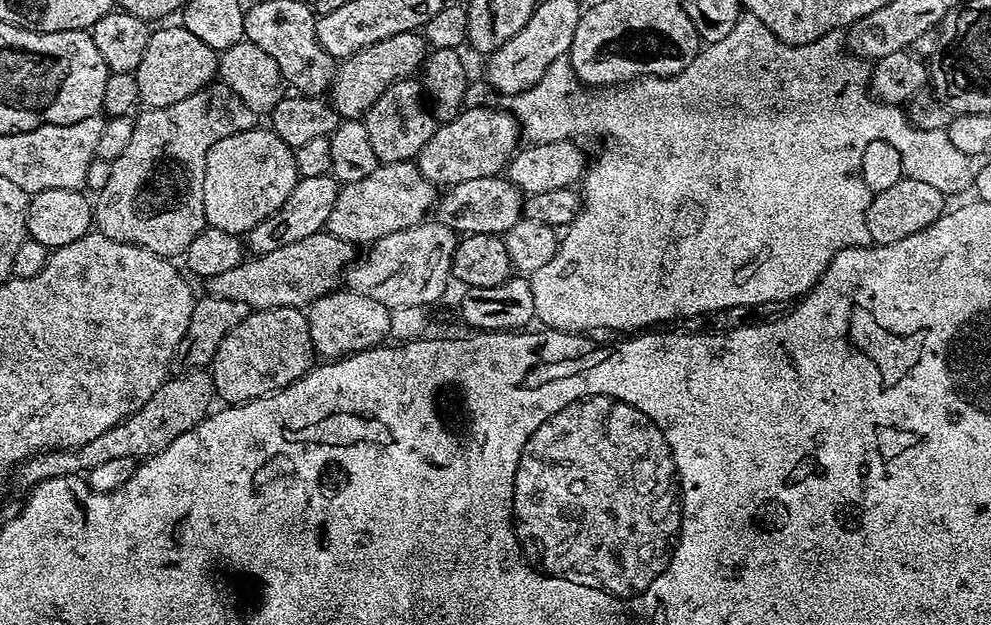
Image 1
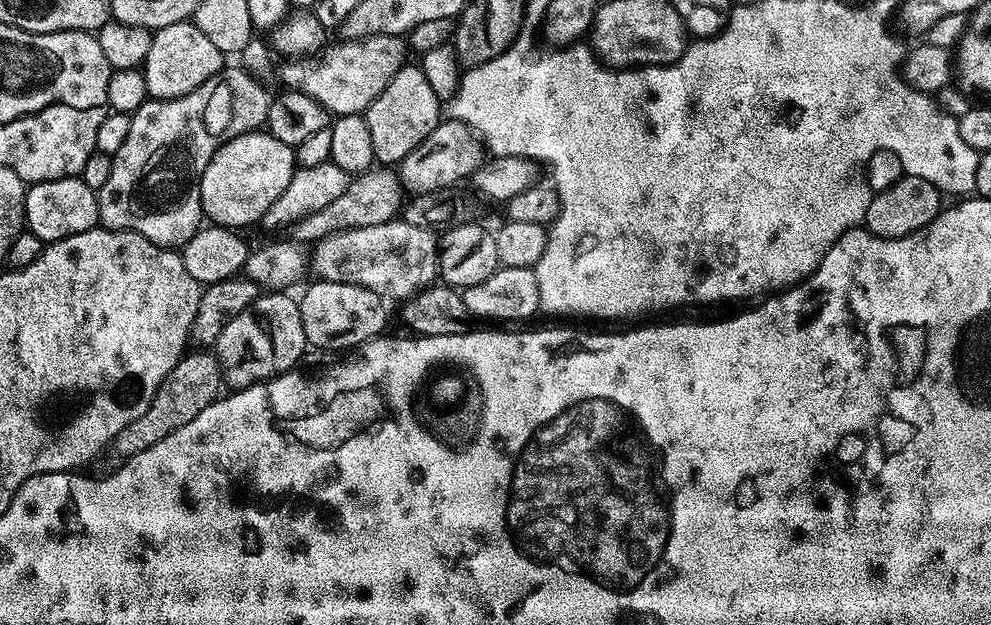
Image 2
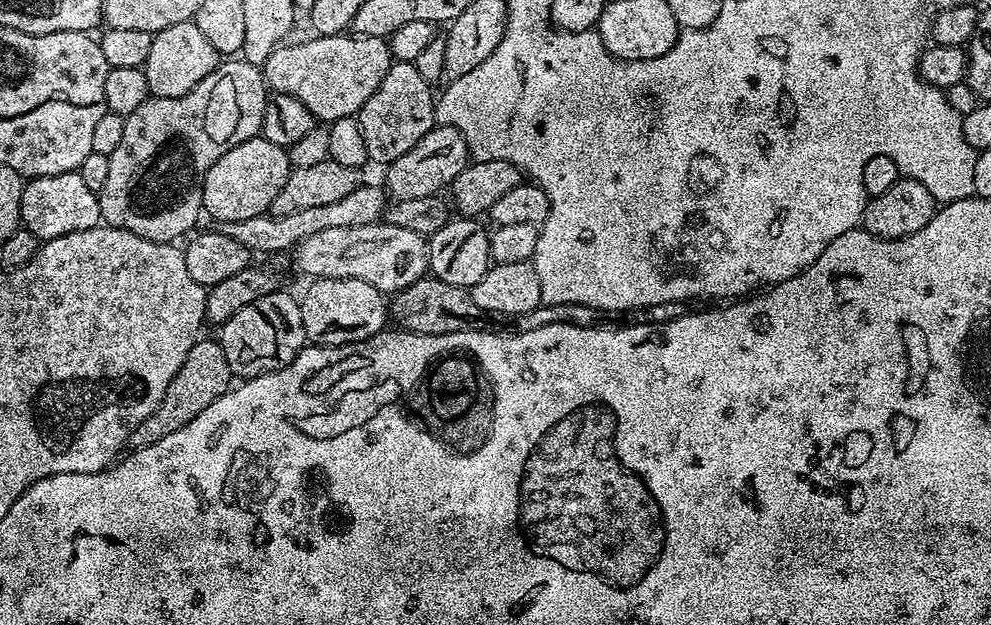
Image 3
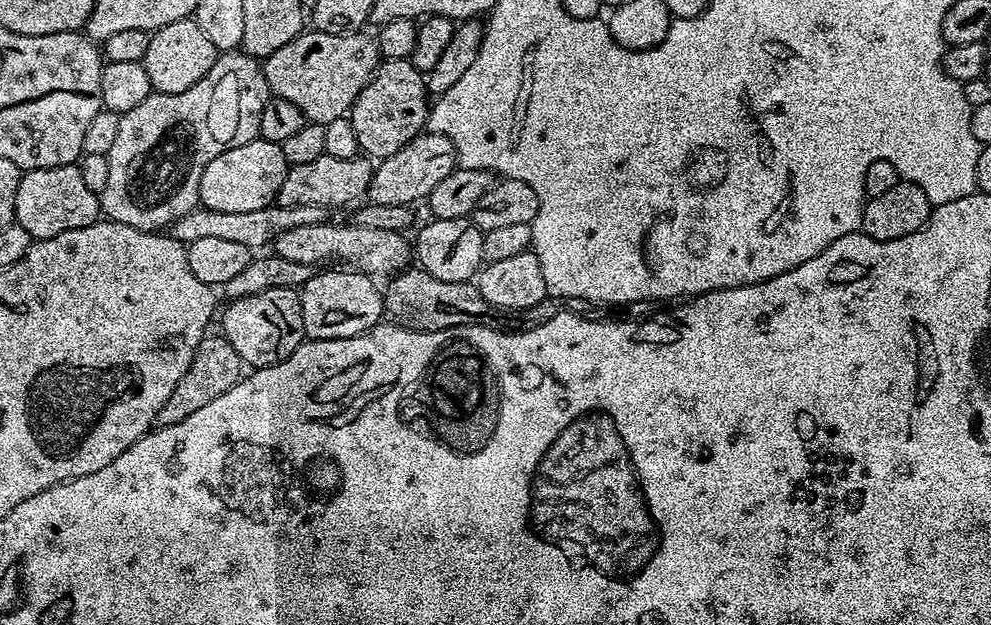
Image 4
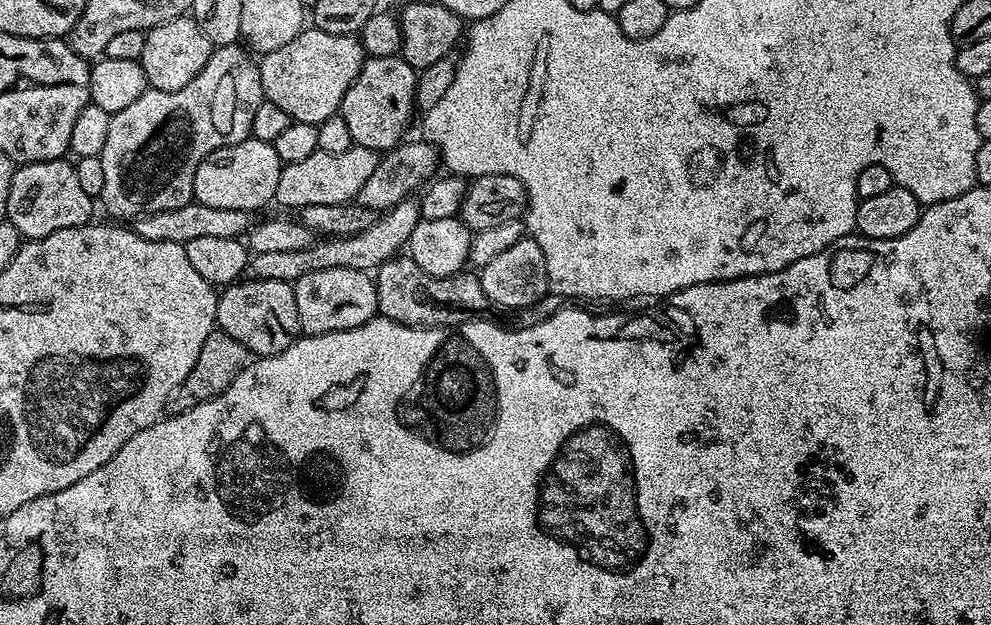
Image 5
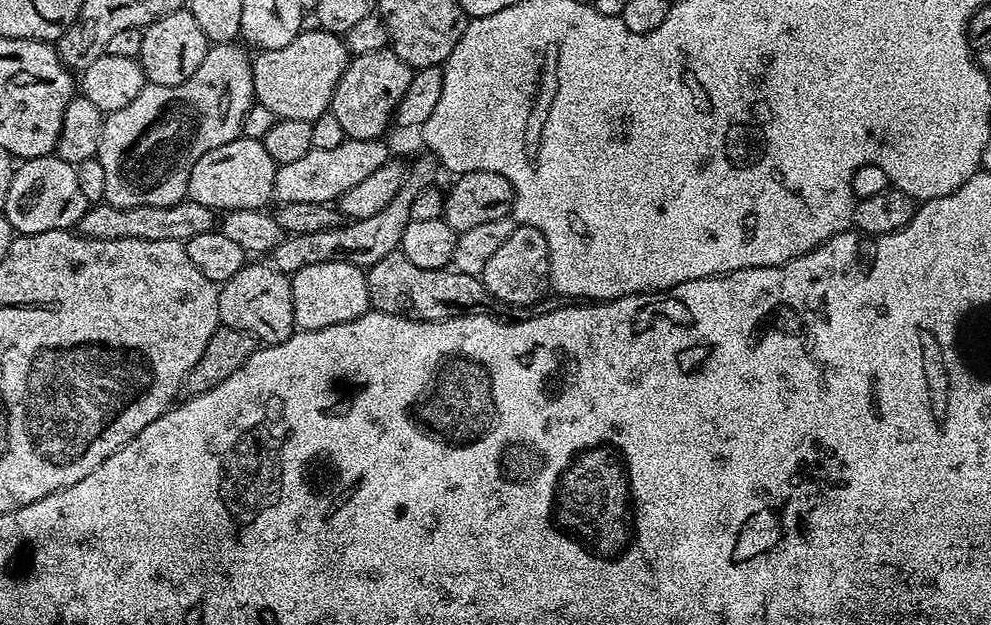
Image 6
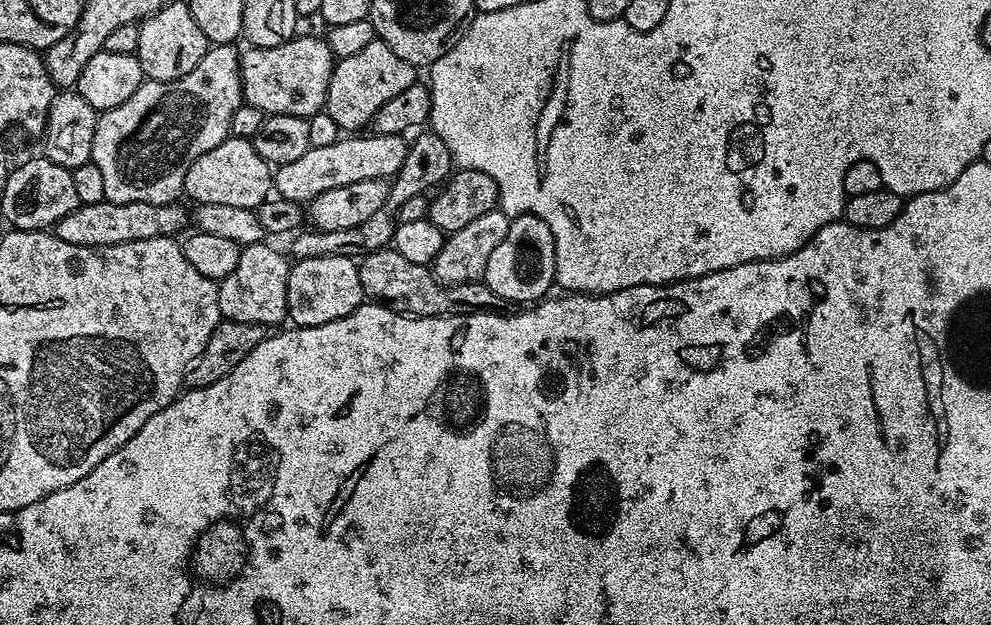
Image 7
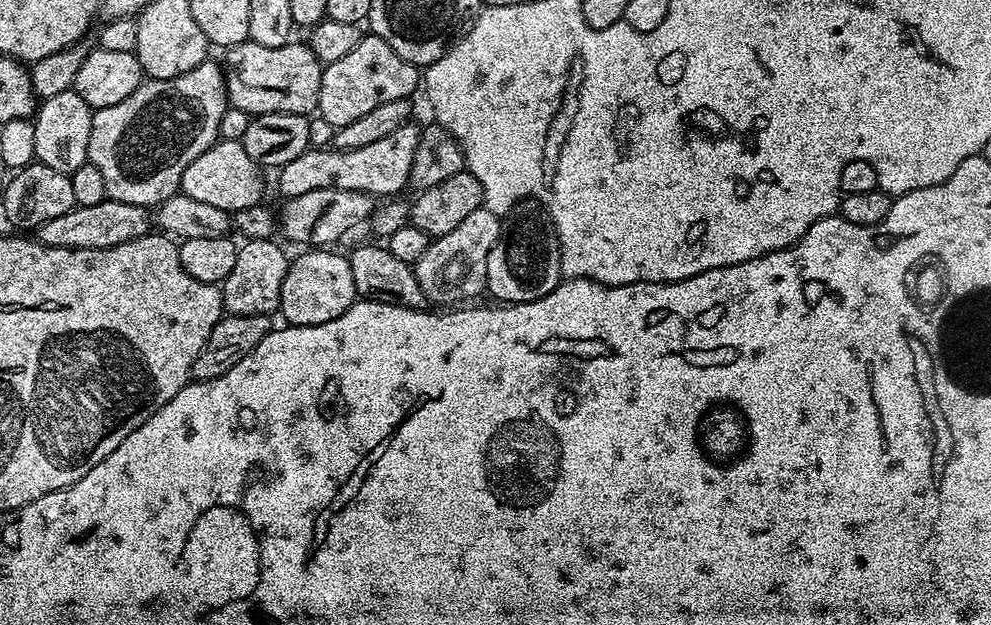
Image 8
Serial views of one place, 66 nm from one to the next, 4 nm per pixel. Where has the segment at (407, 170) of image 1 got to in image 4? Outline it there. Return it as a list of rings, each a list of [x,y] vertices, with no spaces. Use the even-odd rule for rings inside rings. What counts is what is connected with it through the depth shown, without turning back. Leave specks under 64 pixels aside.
[[[271,203],[262,210],[245,210],[242,214],[226,214],[223,210],[210,210],[198,206],[190,214],[182,214],[170,226],[170,235],[187,246],[198,242],[198,238],[223,238],[230,242],[242,242],[242,246],[260,250],[263,244],[271,245],[278,234],[294,230],[294,226],[314,226],[329,219],[329,209],[322,206],[282,206]]]

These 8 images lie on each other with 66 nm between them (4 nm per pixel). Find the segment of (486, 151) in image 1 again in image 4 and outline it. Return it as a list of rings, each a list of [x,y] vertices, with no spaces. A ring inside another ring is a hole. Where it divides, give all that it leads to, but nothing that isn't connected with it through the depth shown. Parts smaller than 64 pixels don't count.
[[[427,130],[415,136],[398,154],[379,161],[372,169],[367,199],[378,206],[406,206],[410,202],[427,200],[430,190],[454,171],[454,153],[450,138]]]

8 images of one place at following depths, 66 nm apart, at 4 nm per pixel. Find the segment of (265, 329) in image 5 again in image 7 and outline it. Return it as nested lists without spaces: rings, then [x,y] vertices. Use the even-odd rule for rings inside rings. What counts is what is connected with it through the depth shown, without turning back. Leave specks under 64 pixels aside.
[[[268,242],[243,245],[240,249],[238,266],[234,266],[234,271],[226,274],[226,278],[218,284],[218,306],[221,317],[247,324],[283,325],[288,320],[286,282],[290,267],[289,257],[285,256],[278,249],[271,248]]]

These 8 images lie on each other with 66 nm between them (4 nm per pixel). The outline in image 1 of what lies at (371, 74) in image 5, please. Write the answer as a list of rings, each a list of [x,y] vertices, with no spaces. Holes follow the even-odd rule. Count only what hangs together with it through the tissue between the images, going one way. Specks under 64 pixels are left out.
[[[415,79],[399,80],[394,82],[370,106],[370,110],[365,112],[362,121],[369,134],[371,146],[379,163],[389,164],[390,162],[415,161],[419,156],[422,146],[430,142],[430,138],[437,128],[437,121],[433,120],[429,105],[426,103],[426,93],[419,83],[415,84]]]

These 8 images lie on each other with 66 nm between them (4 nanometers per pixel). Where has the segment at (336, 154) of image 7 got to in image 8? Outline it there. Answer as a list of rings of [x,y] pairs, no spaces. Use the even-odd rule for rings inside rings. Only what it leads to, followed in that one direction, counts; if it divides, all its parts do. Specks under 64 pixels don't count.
[[[415,123],[403,124],[394,134],[386,134],[379,142],[370,142],[370,146],[358,146],[356,150],[337,152],[329,146],[309,147],[308,151],[298,154],[294,162],[286,162],[278,170],[280,176],[276,184],[280,187],[281,197],[287,198],[306,194],[309,190],[358,190],[370,194],[373,198],[392,198],[403,188],[409,187],[410,166],[414,166],[414,150],[418,150],[420,128]]]

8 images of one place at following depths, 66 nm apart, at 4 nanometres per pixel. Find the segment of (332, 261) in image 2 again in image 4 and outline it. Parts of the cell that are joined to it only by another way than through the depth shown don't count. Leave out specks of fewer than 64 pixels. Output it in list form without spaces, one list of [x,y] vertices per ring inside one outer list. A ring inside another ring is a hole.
[[[325,222],[314,226],[294,226],[294,230],[286,230],[276,236],[274,252],[282,258],[290,258],[290,262],[306,262],[313,266],[328,266],[331,260],[341,260],[344,263],[341,265],[366,272],[373,278],[403,272],[414,256],[413,245],[405,233],[357,228],[351,222],[344,225]]]

